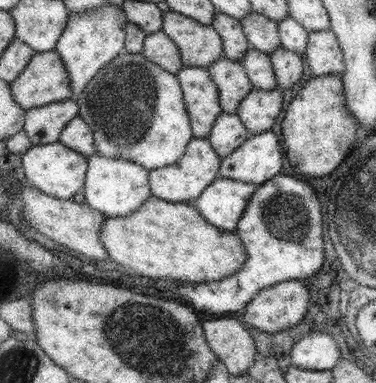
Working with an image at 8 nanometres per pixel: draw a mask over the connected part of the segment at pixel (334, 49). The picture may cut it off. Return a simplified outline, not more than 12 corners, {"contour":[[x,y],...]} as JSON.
{"contour":[[331,28],[309,32],[304,54],[314,76],[345,73]]}

